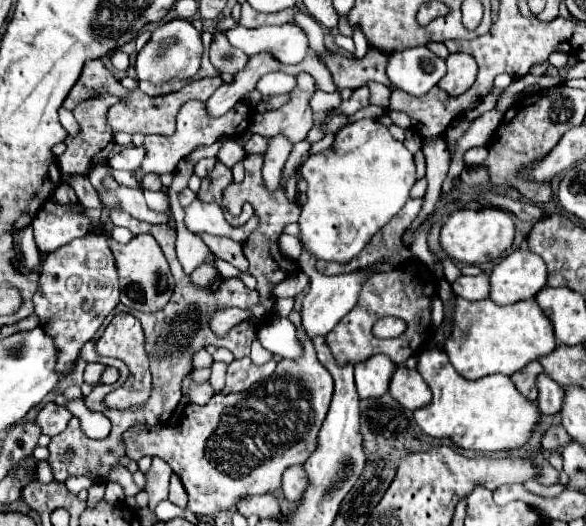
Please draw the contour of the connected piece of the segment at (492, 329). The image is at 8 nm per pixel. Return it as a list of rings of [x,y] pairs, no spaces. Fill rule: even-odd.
[[[445,278],[437,280],[437,294],[443,302],[453,304],[451,334],[443,342],[443,350],[453,368],[467,380],[477,380],[489,374],[511,376],[527,362],[549,354],[557,346],[553,326],[535,300],[515,302],[509,306],[497,306],[489,298],[471,302],[455,296]]]

